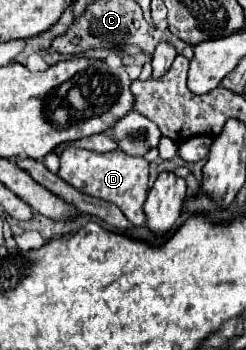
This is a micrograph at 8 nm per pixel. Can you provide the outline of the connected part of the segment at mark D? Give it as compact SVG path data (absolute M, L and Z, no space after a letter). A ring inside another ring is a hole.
M67 145L61 151L59 159L61 159L61 167L59 167L57 175L65 183L69 183L71 187L79 189L85 195L115 203L133 225L143 227L143 223L145 223L143 203L147 197L147 183L149 183L149 163L143 157L131 157L123 151L95 153L95 151L79 149L75 145Z

